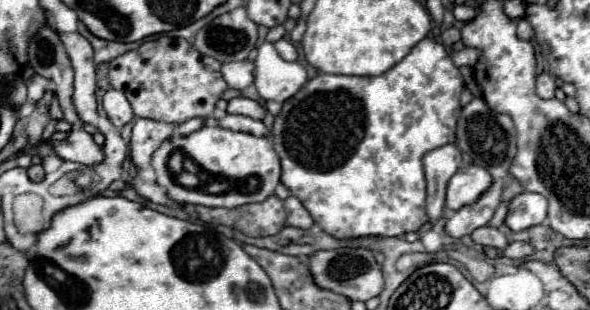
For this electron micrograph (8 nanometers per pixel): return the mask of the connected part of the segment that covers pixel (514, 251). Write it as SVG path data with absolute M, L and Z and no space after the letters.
M510 243L504 251L502 251L502 255L504 257L508 257L508 259L514 259L514 261L522 261L522 259L526 259L528 255L532 255L532 245L530 243Z

